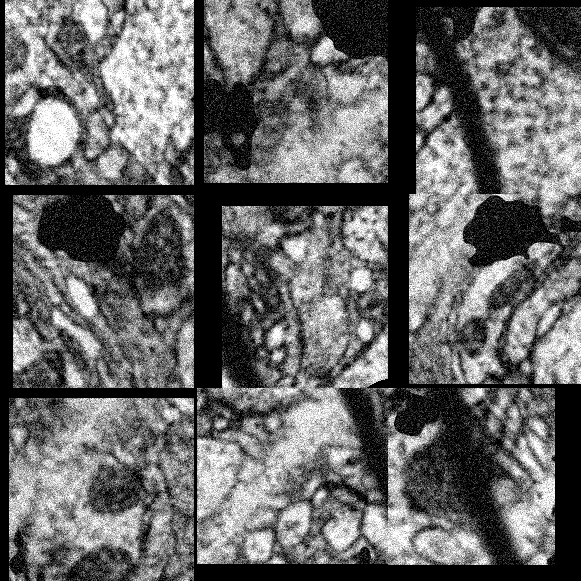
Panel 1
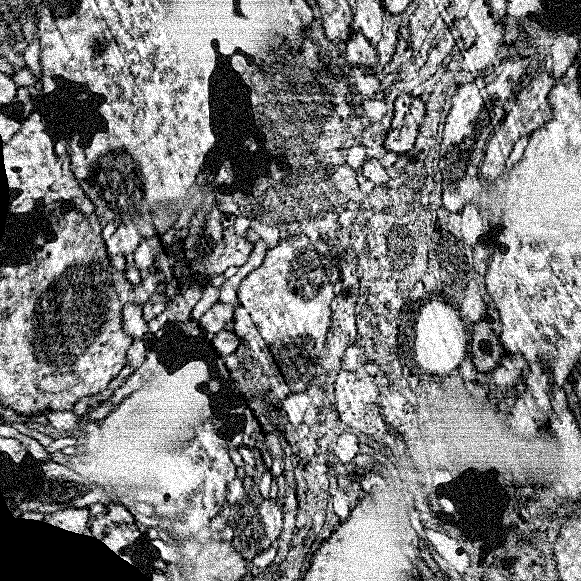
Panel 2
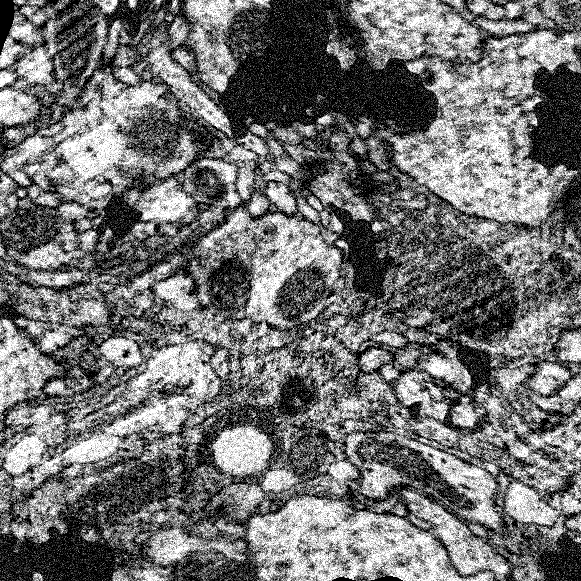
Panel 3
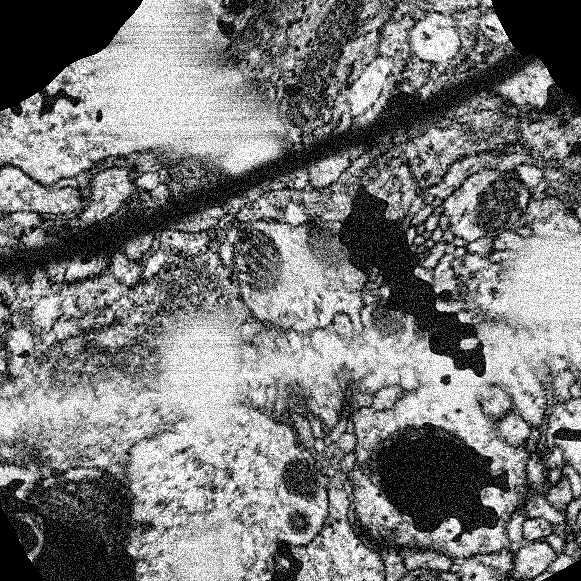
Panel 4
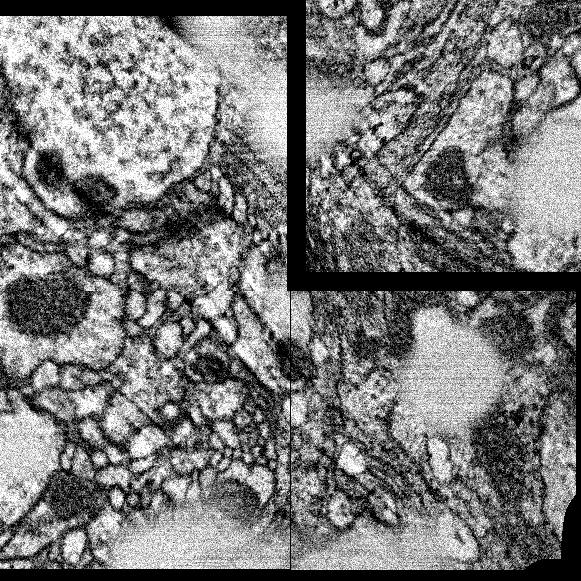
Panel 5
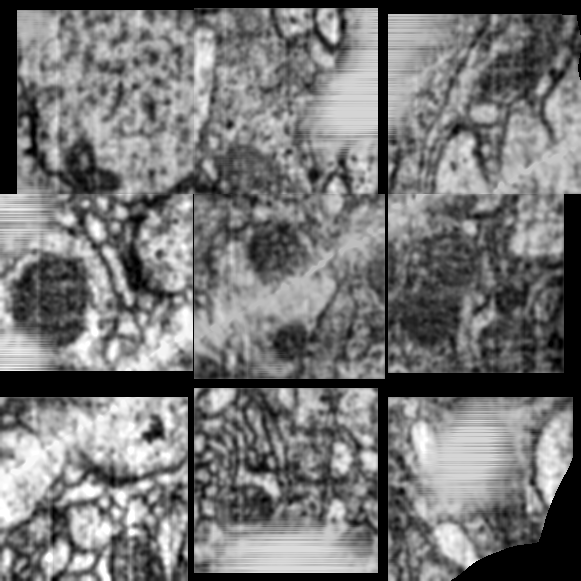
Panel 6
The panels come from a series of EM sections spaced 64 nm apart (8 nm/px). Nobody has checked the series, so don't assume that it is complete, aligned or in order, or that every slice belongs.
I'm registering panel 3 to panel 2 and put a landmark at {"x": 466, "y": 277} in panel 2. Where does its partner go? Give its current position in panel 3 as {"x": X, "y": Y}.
{"x": 298, "y": 471}

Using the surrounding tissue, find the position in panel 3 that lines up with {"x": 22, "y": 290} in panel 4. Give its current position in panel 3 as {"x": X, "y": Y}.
{"x": 504, "y": 410}

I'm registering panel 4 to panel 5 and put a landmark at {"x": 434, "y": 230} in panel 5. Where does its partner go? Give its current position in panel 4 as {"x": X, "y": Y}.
{"x": 175, "y": 187}

